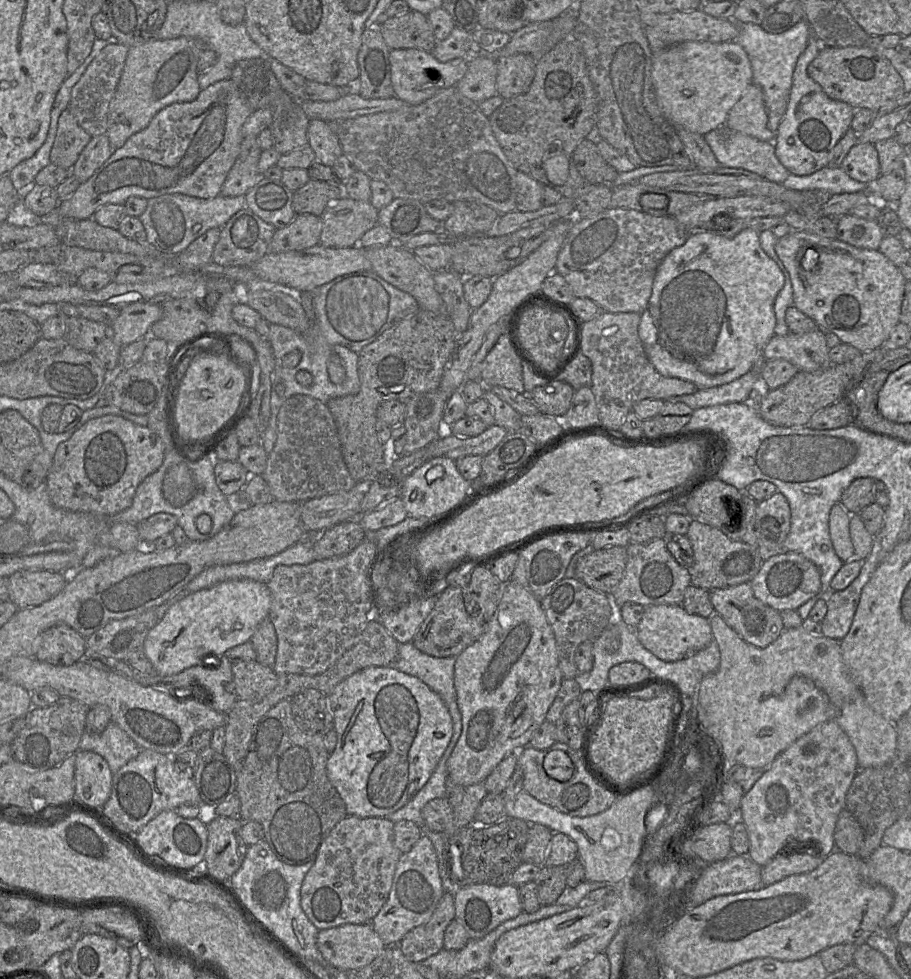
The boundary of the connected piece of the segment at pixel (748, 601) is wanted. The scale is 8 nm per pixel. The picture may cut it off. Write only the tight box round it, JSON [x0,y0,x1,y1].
[709,583,785,648]

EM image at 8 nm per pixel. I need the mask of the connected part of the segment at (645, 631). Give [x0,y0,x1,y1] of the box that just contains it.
[636,605,712,662]

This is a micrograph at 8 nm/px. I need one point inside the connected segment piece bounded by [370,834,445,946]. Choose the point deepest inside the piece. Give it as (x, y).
(416, 890)

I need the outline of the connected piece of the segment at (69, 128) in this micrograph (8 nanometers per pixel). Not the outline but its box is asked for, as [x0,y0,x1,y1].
[50,108,91,170]

